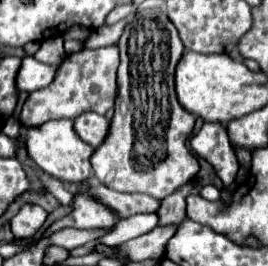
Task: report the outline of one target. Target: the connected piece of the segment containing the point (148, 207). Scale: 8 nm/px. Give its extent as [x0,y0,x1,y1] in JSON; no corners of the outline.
[90,185,160,217]

